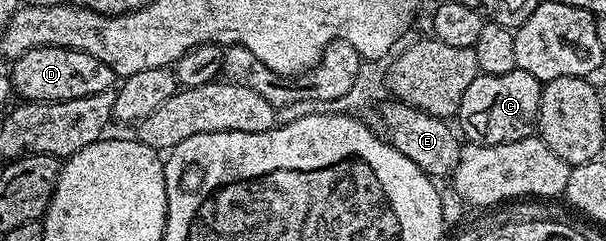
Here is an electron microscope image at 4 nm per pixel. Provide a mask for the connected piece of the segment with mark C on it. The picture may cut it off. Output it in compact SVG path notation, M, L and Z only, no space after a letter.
M519 68L507 71L507 75L481 73L463 91L463 103L459 103L455 118L459 129L461 124L463 137L465 132L464 140L474 145L502 145L534 136L538 132L542 88L543 82L535 79L535 75L527 75L527 71Z

